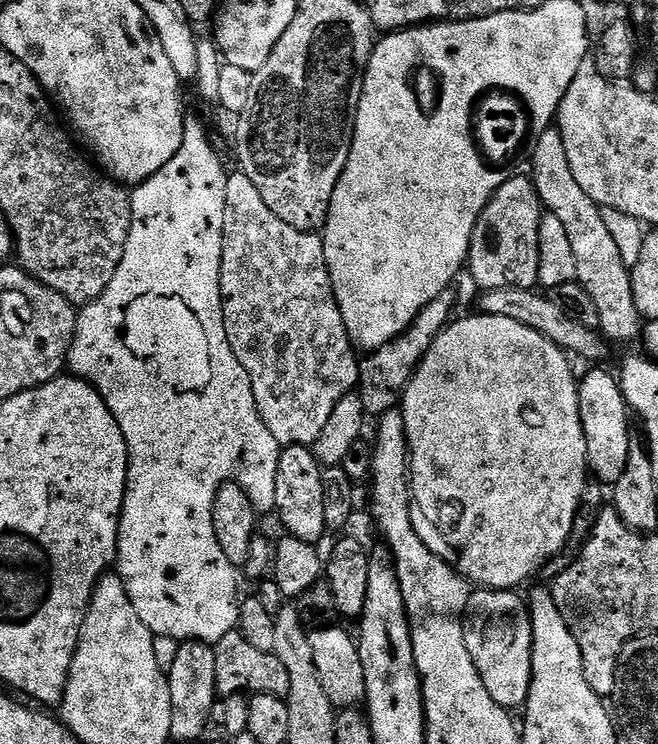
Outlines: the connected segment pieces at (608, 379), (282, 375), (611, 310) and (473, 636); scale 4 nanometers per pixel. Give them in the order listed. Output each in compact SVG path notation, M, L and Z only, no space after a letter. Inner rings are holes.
M593 370L584 380L579 381L578 387L580 390L580 413L582 414L582 426L586 434L586 450L588 451L588 466L591 475L605 485L607 485L606 483L608 483L608 486L615 485L616 480L622 478L622 472L626 470L626 462L630 454L630 442L633 437L633 433L628 432L630 409L628 403L624 401L619 379L613 373L611 376L608 372Z
M239 170L233 171L226 182L220 297L230 350L234 350L234 358L238 358L246 374L250 374L254 402L266 430L270 430L282 446L315 445L322 430L326 430L326 422L330 422L330 414L334 414L334 406L360 383L358 352L348 337L346 322L342 322L342 310L332 289L323 235L303 232L282 222L282 218L262 202L258 186Z
M553 126L538 138L538 146L534 146L534 154L530 161L530 179L540 195L540 203L546 212L562 222L563 228L570 238L571 249L574 250L577 266L576 280L590 294L594 306L598 309L600 319L599 331L636 332L642 328L642 317L638 306L634 306L634 290L632 274L622 262L622 254L618 254L618 245L610 235L606 222L602 222L602 209L594 203L590 194L578 186L574 179L574 170L570 170L570 162L566 159L566 146L562 142L559 127Z
M516 590L473 591L464 630L470 658L474 658L474 666L486 690L490 690L490 698L494 698L498 706L509 710L527 704L528 691L532 685L532 614L525 597L520 595Z

